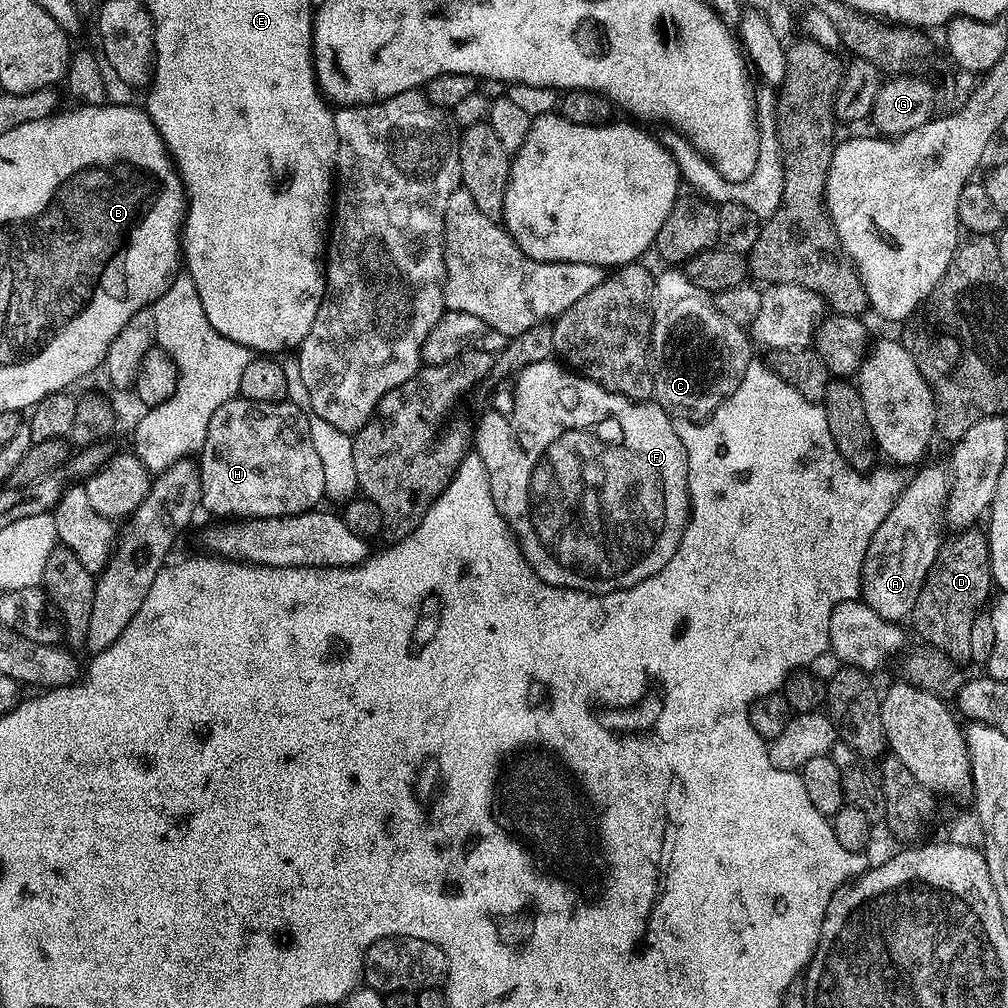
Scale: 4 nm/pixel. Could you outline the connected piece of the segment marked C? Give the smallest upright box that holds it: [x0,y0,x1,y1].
[650,270,754,422]

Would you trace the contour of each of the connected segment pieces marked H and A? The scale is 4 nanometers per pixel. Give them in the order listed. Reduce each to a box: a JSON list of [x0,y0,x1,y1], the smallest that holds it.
[[198,398,329,518],[860,468,950,622]]

